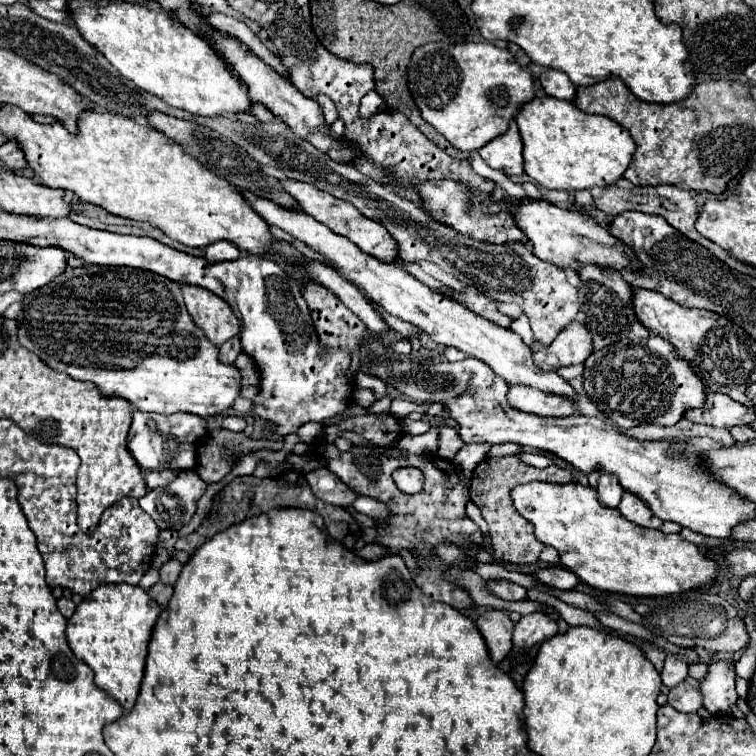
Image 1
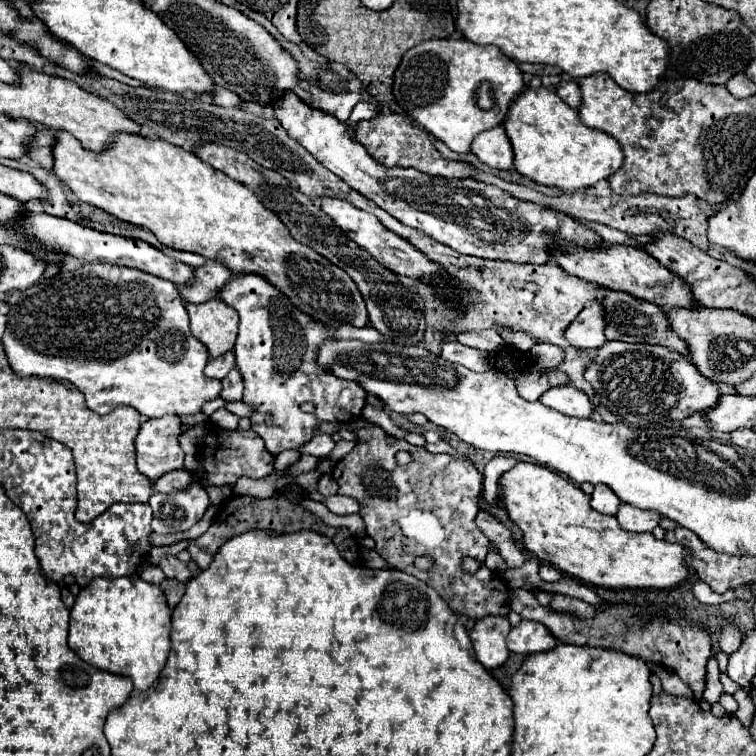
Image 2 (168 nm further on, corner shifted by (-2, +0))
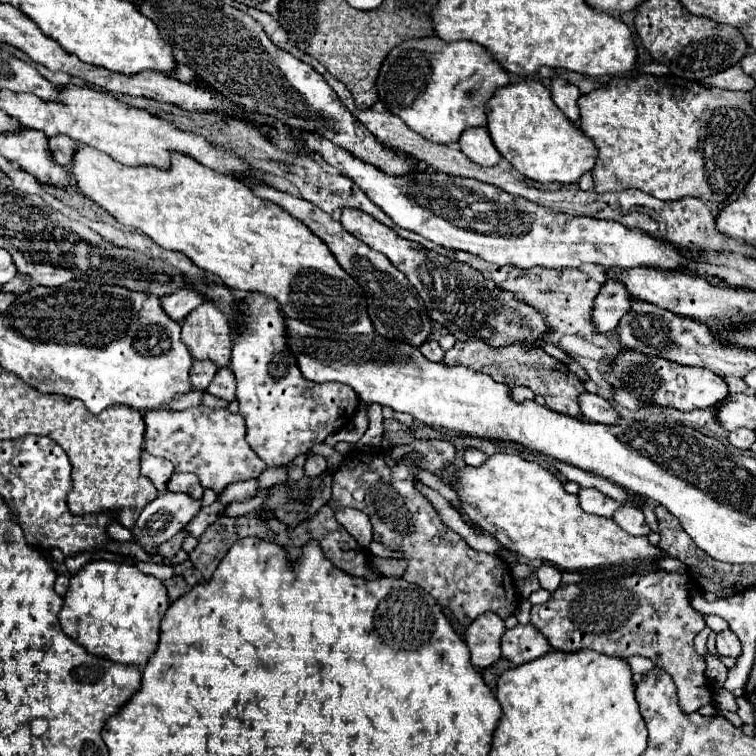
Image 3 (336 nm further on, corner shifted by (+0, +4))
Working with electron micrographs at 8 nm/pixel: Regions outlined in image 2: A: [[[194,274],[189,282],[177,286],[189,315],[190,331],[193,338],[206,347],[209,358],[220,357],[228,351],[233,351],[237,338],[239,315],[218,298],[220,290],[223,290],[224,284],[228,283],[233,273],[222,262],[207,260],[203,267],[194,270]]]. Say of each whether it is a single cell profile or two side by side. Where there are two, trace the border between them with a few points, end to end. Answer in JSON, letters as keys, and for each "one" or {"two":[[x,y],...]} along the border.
{"A":{"two":[[217,297],[212,297],[202,303],[185,303]]}}

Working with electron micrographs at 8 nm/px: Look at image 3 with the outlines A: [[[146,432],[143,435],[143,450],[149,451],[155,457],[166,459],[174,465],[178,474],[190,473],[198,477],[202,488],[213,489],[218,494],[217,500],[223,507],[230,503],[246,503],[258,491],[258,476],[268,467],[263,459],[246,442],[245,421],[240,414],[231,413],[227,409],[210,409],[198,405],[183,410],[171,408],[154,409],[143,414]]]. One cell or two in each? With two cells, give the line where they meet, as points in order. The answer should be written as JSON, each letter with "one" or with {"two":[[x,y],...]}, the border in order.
{"A":{"two":[[256,478],[251,477],[229,483],[220,494]]}}

